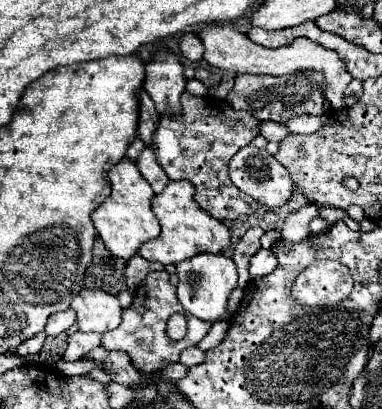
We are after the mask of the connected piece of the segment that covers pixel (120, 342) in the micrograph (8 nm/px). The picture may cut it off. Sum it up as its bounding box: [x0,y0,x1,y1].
[101,271,211,373]

